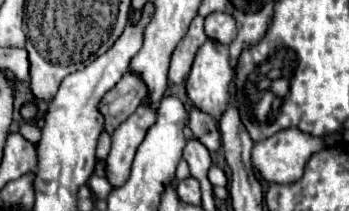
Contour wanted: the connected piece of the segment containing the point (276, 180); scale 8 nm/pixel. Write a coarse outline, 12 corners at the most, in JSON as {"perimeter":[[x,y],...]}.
{"perimeter":[[296,128],[280,130],[252,150],[264,180],[302,178],[322,138]]}

